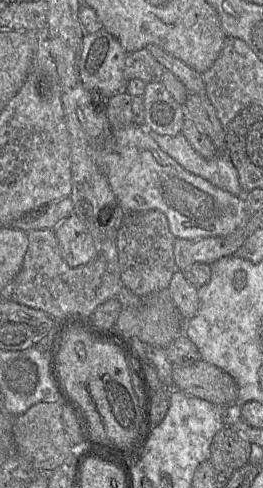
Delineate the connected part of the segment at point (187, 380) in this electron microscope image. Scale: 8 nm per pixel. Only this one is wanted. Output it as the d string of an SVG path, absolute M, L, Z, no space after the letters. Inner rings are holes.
M203 360L188 366L173 366L172 381L178 391L219 407L235 406L238 397L235 380L219 367Z

